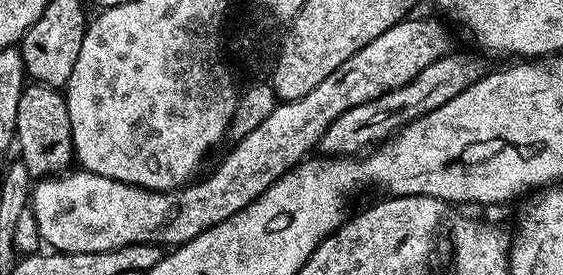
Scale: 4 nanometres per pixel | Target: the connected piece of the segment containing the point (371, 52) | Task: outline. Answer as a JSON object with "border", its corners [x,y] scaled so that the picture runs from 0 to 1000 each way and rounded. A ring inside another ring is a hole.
{"border":[[[718,69],[702,95],[691,98],[671,127],[652,167],[641,171],[623,211],[613,218],[591,273],[570,287],[549,345],[526,367],[506,367],[490,378],[485,418],[464,447],[464,462],[442,476],[442,491],[423,502],[416,516],[410,560],[382,615],[377,644],[348,655],[321,687],[284,695],[281,687],[252,687],[242,673],[224,673],[213,658],[194,651],[187,636],[172,636],[153,622],[114,625],[110,636],[75,647],[53,695],[52,753],[62,771],[66,825],[75,873],[92,909],[107,920],[171,920],[172,913],[201,913],[208,898],[222,898],[236,884],[272,884],[284,898],[316,898],[330,876],[341,876],[350,855],[371,840],[385,811],[417,789],[421,767],[442,753],[492,651],[499,651],[533,585],[540,582],[565,531],[574,484],[599,433],[599,418],[613,418],[620,389],[634,389],[641,375],[655,375],[655,360],[670,360],[693,324],[719,316],[750,251],[762,244],[792,193],[803,189],[801,120],[780,76],[730,76]]]}

